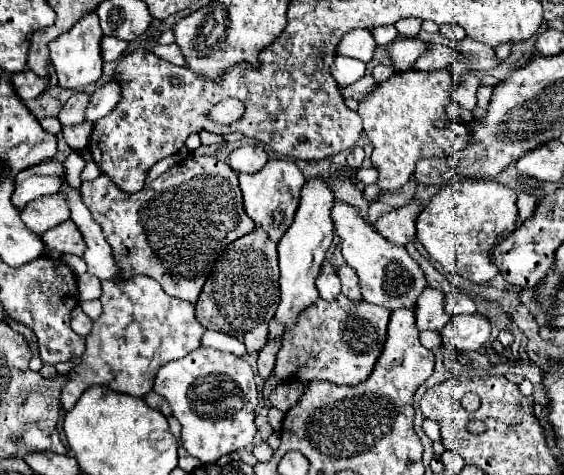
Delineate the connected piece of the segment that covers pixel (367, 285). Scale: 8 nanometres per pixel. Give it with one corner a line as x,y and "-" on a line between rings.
336,201
332,207
332,219
342,239
342,257
360,279
362,299
390,311
400,307
414,307
422,289
426,287
426,277
420,265
408,255
408,251
404,247
392,245
382,235
378,235
348,203

